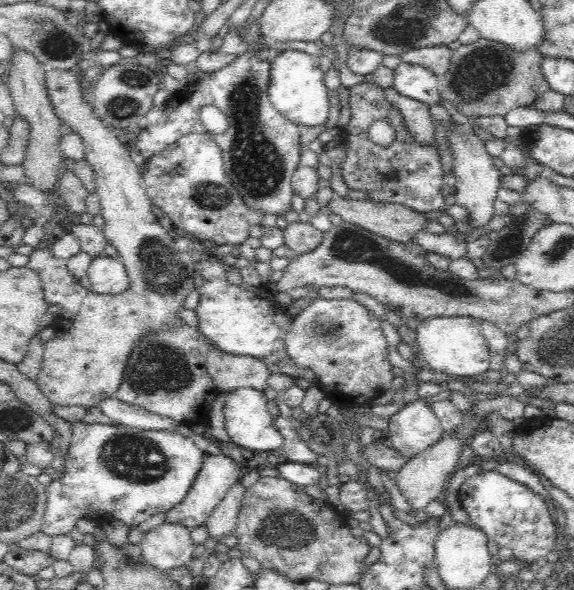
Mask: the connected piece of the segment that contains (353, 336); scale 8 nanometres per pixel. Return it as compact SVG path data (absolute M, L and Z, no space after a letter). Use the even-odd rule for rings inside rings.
M319 298L300 311L286 333L286 350L296 366L310 369L325 399L338 407L367 407L393 384L381 319L353 298Z

